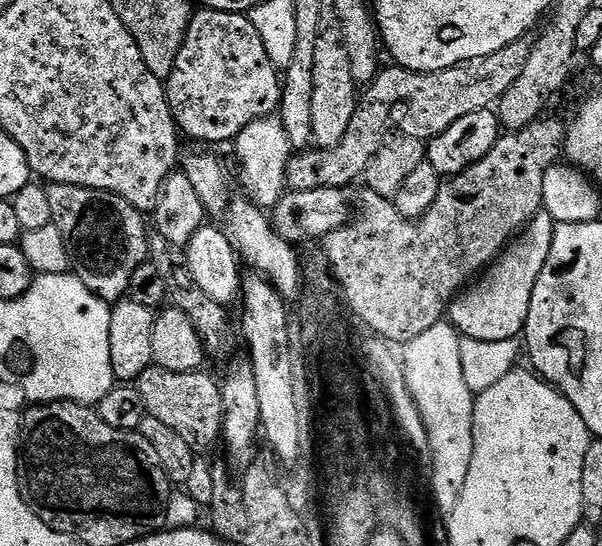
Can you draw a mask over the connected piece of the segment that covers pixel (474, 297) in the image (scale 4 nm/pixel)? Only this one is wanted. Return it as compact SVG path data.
M540 211L526 229L487 266L482 276L452 301L449 321L462 336L500 341L516 339L526 330L533 287L537 287L545 259L549 259L556 224L546 211Z

